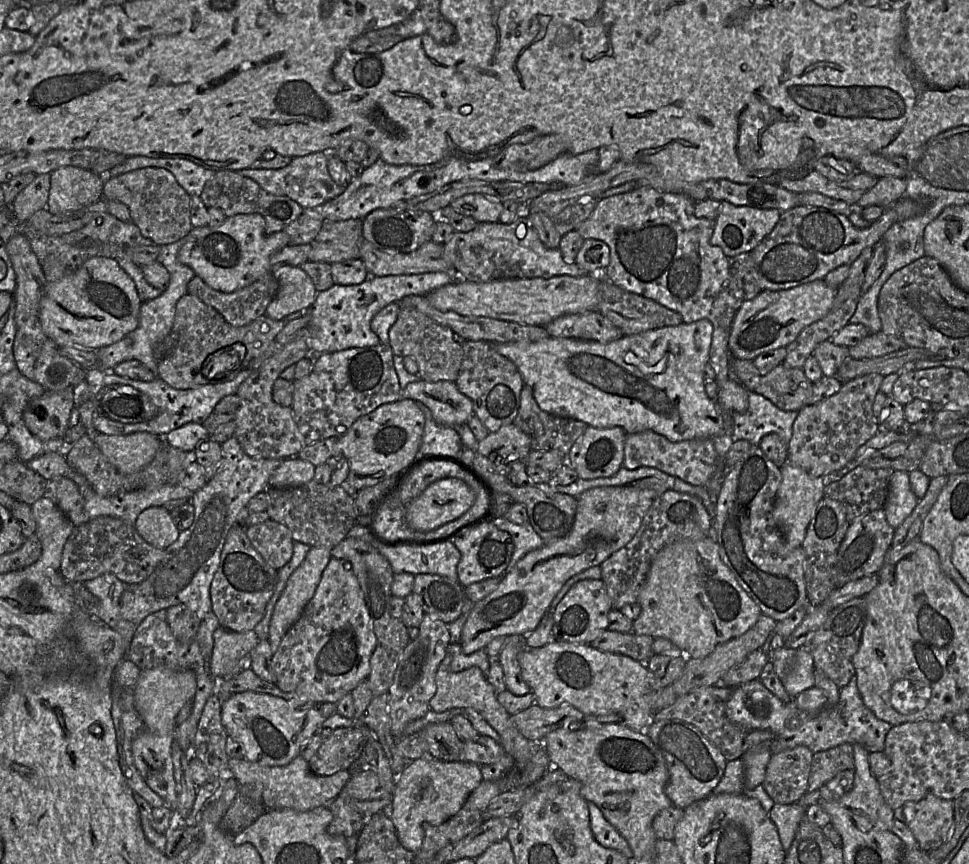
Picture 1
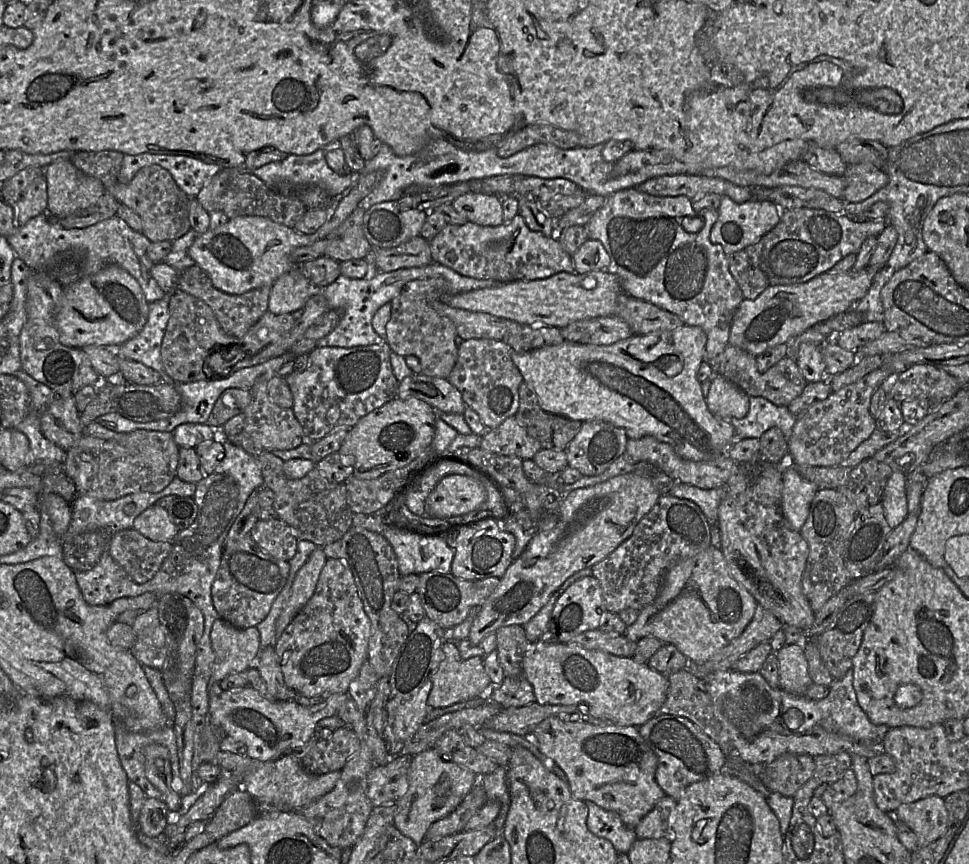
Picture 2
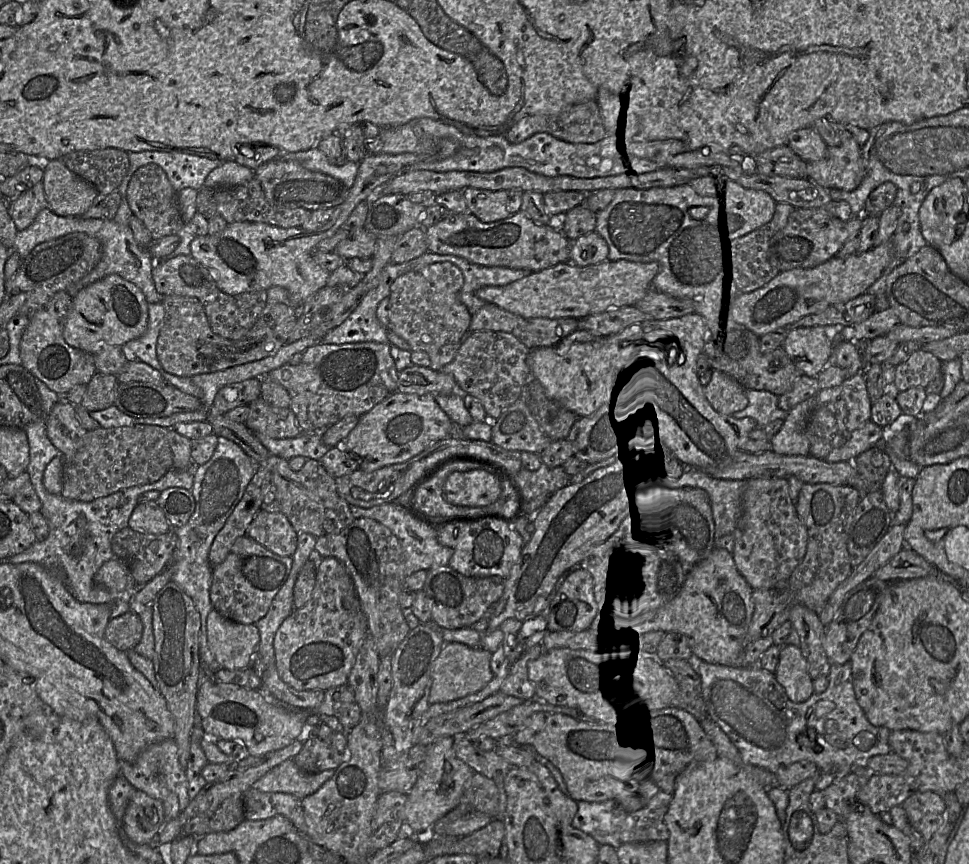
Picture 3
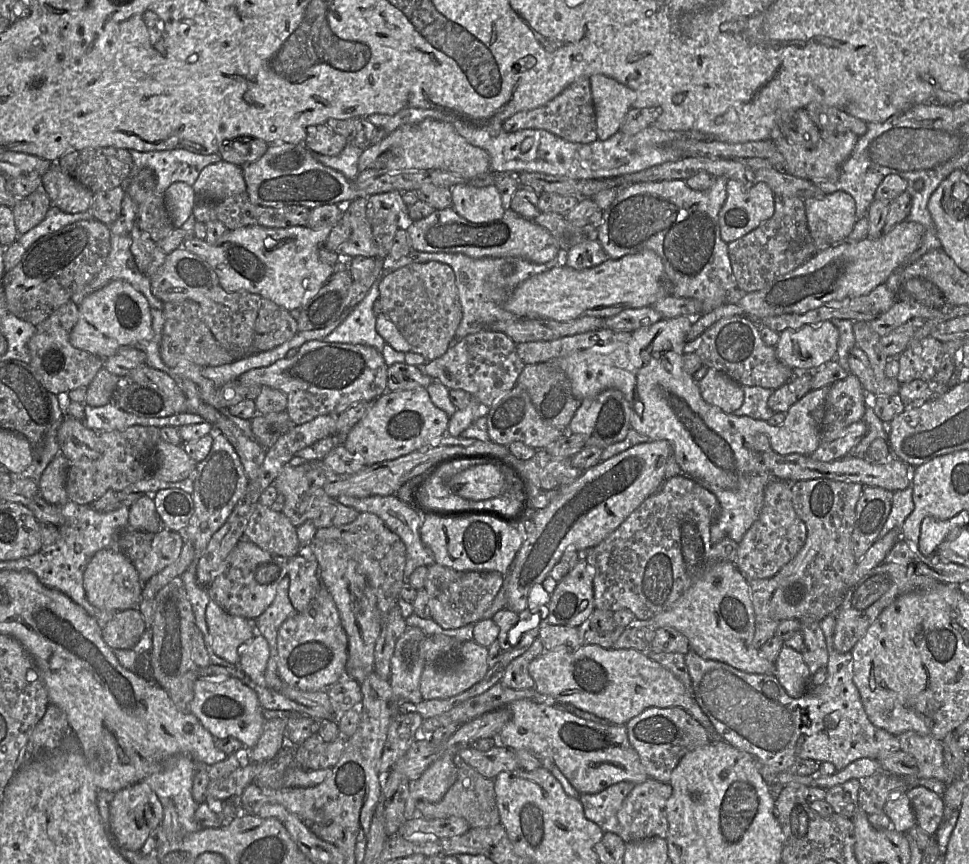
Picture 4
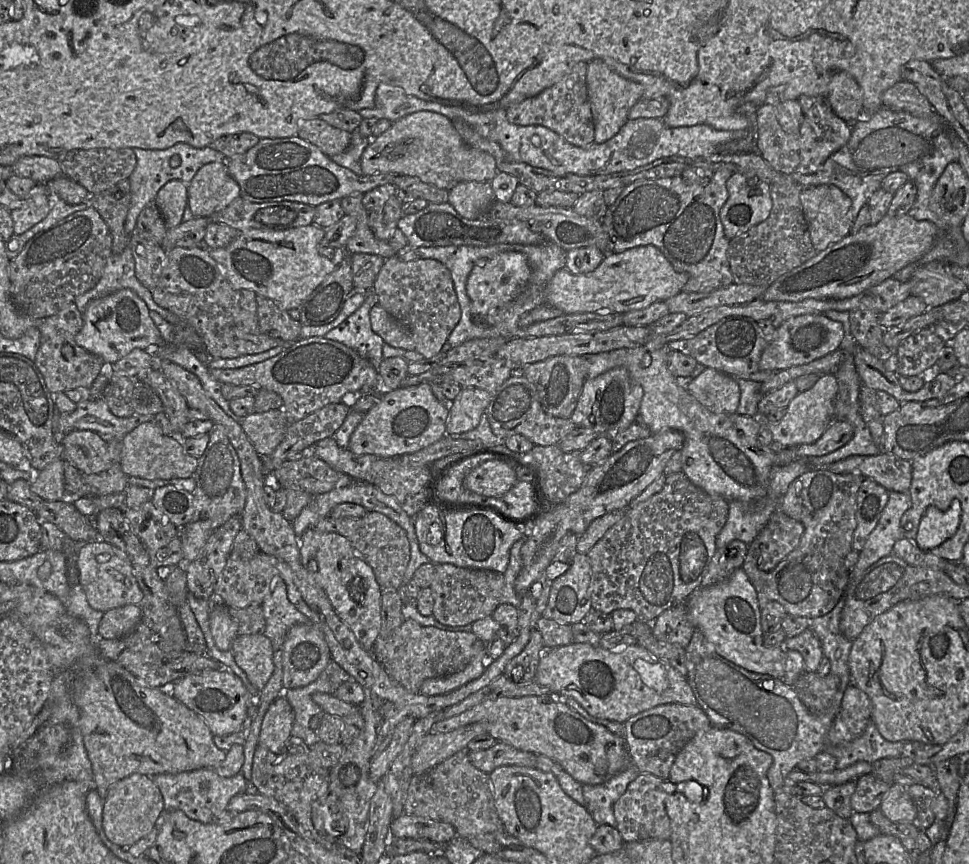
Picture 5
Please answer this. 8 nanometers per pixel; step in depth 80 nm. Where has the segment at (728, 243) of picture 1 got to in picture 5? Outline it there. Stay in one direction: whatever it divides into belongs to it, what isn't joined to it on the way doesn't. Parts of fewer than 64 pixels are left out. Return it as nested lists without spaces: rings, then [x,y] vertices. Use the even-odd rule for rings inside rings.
[[[736,171],[726,182],[728,198],[719,216],[725,237],[731,240],[765,221],[772,209],[770,185]]]

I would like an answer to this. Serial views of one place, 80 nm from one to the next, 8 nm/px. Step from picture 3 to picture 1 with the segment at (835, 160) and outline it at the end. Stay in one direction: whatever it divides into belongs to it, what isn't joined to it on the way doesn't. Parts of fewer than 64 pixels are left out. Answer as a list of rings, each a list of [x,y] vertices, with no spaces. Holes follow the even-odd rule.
[[[892,176],[878,178],[875,186],[859,199],[856,208],[860,209],[872,205],[888,208],[903,198],[905,190],[905,179]]]

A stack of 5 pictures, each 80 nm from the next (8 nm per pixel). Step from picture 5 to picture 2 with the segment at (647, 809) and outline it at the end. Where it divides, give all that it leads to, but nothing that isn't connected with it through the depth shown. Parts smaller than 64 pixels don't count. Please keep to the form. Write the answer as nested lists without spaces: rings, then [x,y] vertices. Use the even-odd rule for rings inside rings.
[[[668,795],[662,797],[655,807],[646,814],[634,831],[637,839],[670,839],[669,816],[676,806],[676,801]]]

